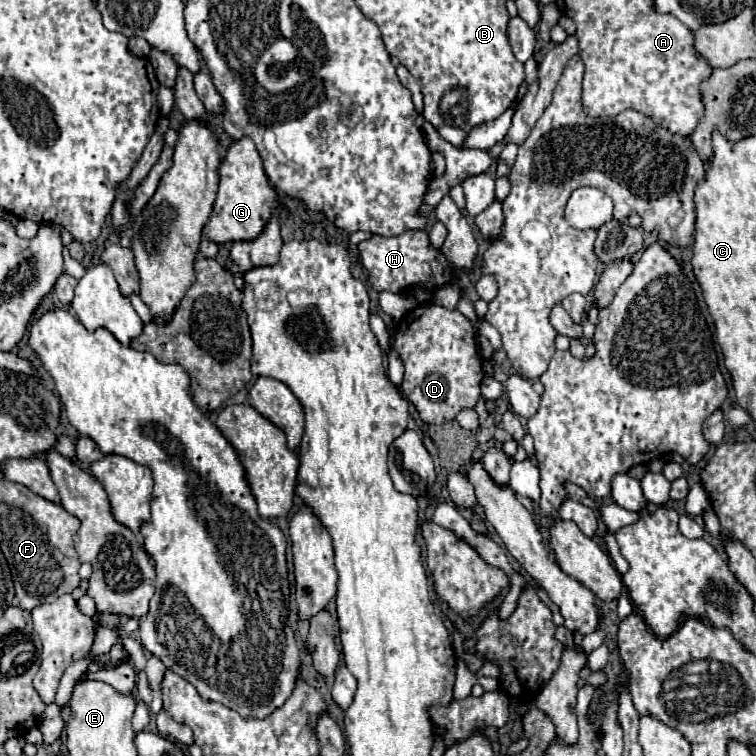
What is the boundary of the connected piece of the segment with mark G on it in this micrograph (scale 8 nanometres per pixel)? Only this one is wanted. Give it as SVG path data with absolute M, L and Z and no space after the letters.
M242 137L230 145L228 153L224 155L218 167L218 175L218 197L210 221L204 227L204 237L218 245L228 241L250 241L258 237L270 219L272 205L278 205L278 199L268 185L268 177L262 169L262 159L250 137Z

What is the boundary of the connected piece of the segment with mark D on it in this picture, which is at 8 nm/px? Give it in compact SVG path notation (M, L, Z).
M422 303L414 311L410 311L398 327L394 337L396 353L404 363L404 381L400 385L400 393L416 407L420 419L428 425L442 425L444 421L452 421L458 411L474 409L476 401L480 399L480 383L484 377L484 361L478 353L476 345L476 329L474 325L456 309L446 309L436 303Z

